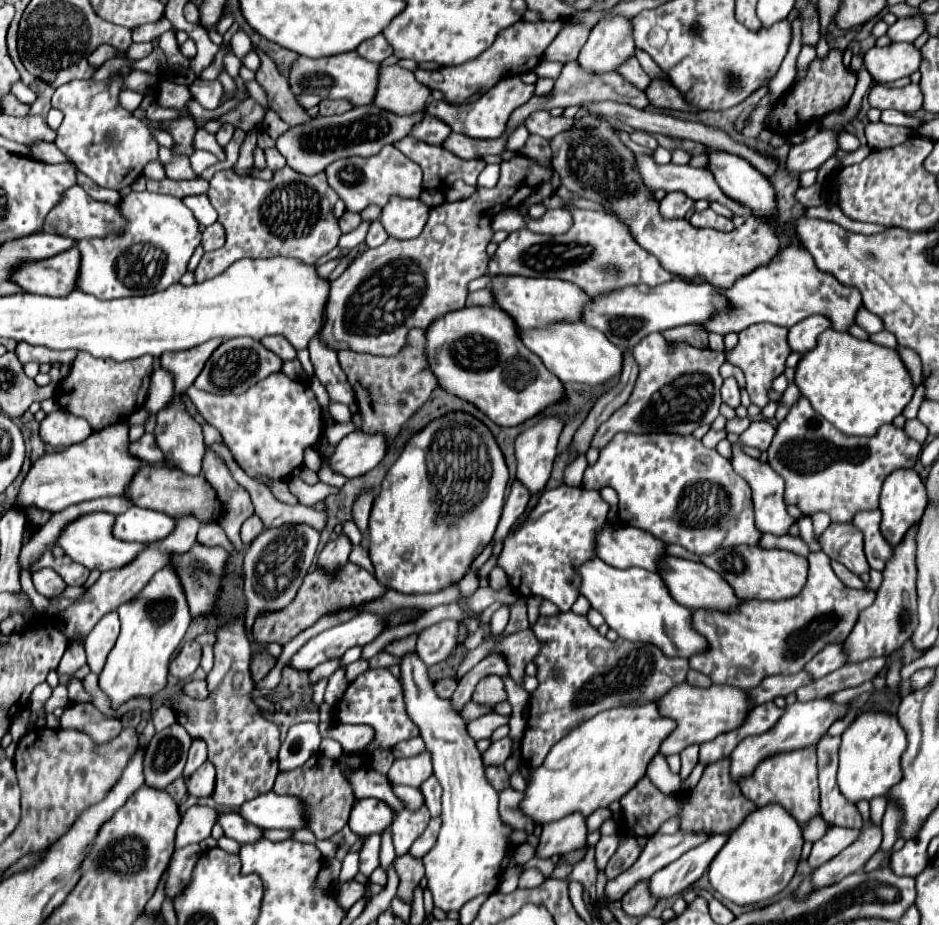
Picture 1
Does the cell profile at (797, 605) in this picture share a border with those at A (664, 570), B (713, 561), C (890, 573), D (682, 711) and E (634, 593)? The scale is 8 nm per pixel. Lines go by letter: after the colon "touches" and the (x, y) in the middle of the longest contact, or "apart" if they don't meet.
A: touches (717, 609)
B: touches (785, 597)
C: touches (858, 616)
D: touches (730, 685)
E: touches (698, 633)

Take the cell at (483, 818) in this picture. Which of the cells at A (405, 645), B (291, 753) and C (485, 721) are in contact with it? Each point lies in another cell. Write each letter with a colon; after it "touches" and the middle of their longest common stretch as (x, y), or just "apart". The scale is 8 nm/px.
A: touches (407, 653)
B: apart
C: touches (468, 733)

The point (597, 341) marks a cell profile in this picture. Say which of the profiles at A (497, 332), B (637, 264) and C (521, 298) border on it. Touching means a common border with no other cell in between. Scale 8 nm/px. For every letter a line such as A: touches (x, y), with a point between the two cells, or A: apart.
A: touches (538, 357)
B: apart
C: touches (549, 324)

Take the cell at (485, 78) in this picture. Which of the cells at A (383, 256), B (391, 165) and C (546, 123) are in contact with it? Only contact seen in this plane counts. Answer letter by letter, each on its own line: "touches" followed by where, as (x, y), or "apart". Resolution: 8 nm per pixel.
A: apart
B: apart
C: apart

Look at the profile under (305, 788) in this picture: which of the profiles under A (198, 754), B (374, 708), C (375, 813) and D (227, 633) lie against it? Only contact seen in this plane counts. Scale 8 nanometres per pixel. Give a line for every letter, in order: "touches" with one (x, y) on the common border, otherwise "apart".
A: apart
B: touches (342, 772)
C: touches (350, 811)
D: touches (275, 780)

